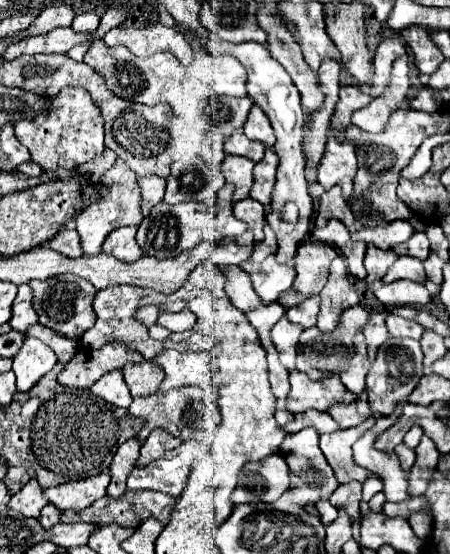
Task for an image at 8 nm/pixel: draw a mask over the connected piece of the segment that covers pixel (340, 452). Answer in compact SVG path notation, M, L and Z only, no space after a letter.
M373 417L365 419L361 425L345 429L345 431L335 431L335 433L325 433L321 435L321 451L327 459L327 463L333 467L337 481L341 483L349 483L349 481L365 481L369 477L373 477L373 473L369 469L359 467L353 461L353 453L351 447L353 443L367 431L371 429L375 423Z

